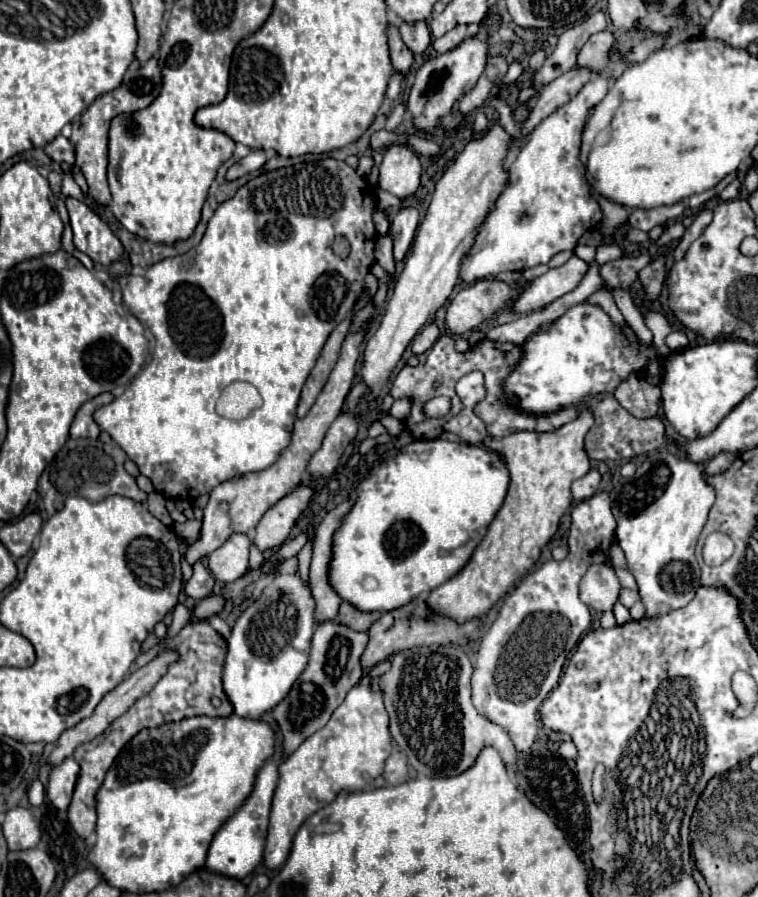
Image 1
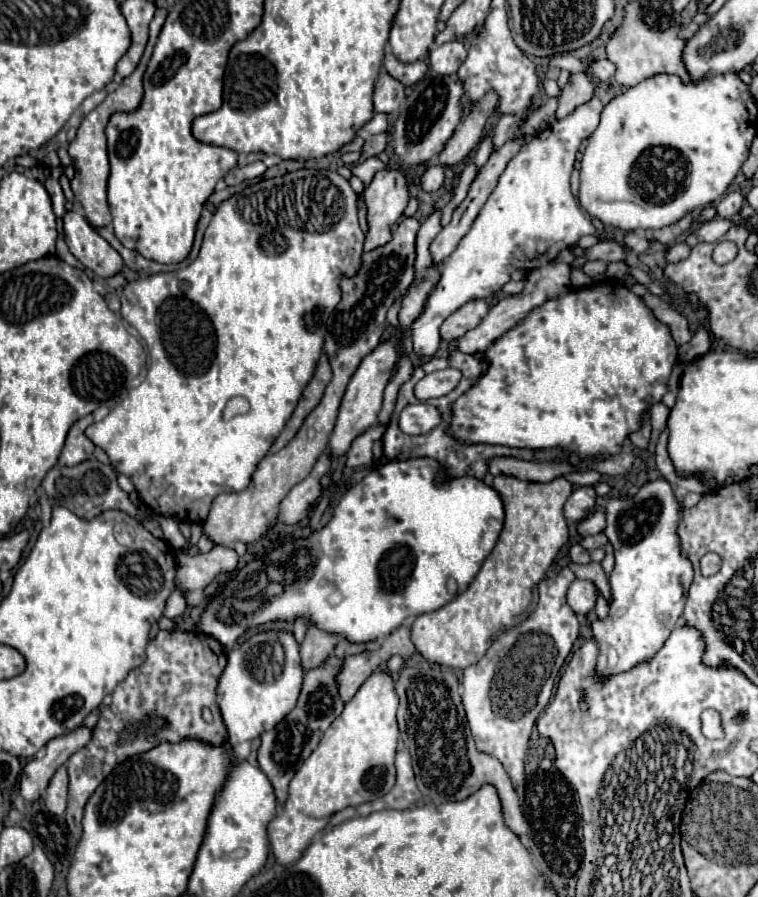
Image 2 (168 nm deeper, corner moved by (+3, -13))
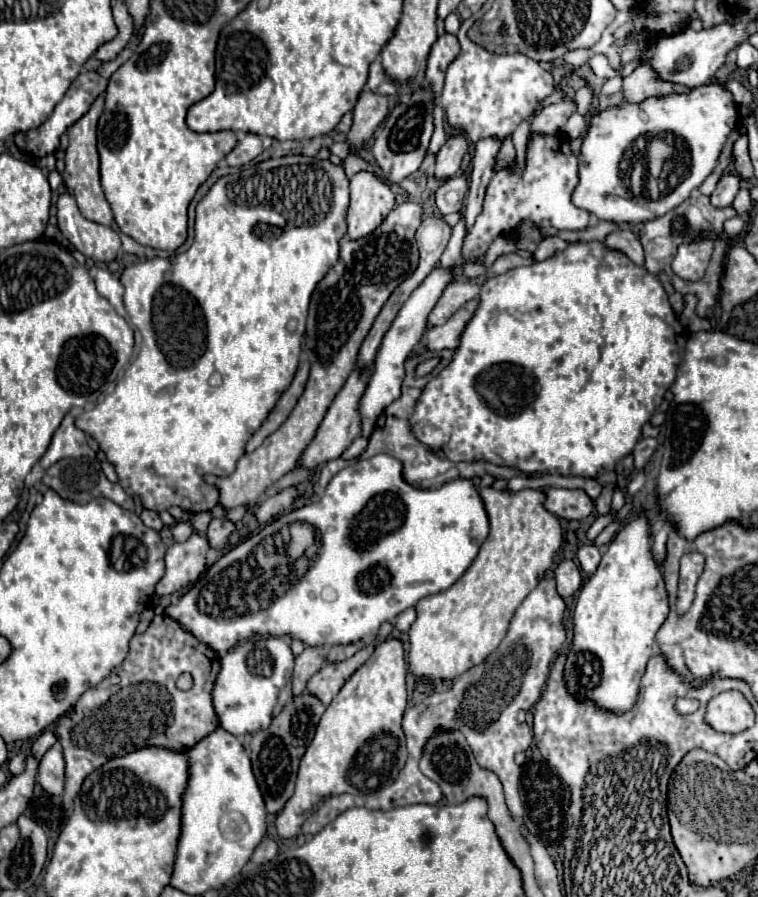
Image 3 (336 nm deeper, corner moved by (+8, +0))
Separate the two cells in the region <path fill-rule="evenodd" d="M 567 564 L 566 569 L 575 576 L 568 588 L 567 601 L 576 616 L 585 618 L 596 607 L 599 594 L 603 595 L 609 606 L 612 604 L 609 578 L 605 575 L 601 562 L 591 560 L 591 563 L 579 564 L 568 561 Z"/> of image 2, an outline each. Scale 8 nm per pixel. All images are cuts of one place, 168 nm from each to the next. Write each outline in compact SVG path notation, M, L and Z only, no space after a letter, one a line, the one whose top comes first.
M591 560L591 563L579 564L568 561L567 564L565 565L566 569L569 569L575 578L592 581L596 584L599 594L603 595L603 599L608 602L608 605L612 604L613 598L609 587L609 578L605 575L601 562Z
M575 578L568 588L568 606L580 618L585 618L596 607L598 599L599 591L592 581Z

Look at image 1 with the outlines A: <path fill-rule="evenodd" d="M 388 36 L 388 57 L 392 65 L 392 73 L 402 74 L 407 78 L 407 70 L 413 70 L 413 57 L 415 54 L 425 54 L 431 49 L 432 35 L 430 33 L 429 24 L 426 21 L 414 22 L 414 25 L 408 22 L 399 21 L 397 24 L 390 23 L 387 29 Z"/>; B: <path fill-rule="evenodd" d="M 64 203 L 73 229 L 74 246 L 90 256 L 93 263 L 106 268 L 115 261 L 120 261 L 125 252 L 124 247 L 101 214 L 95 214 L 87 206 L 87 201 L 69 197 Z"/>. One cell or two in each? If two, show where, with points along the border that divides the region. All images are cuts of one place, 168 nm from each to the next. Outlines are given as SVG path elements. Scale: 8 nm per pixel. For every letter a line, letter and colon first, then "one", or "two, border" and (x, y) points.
A: two, border (397, 24), (397, 31), (402, 43), (413, 55)
B: one

